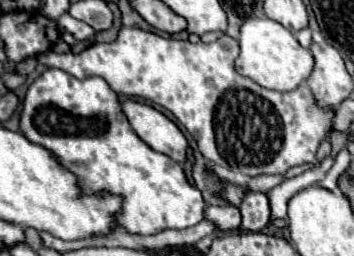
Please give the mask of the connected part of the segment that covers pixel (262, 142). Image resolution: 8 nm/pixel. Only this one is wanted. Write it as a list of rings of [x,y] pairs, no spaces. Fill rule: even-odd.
[[[122,28],[118,38],[110,44],[92,44],[80,54],[56,54],[48,50],[38,56],[38,62],[44,66],[60,68],[80,80],[100,76],[110,84],[110,88],[116,94],[136,96],[158,106],[164,106],[194,136],[194,140],[198,142],[198,150],[206,160],[222,168],[228,168],[236,174],[246,174],[250,178],[256,178],[260,174],[284,174],[292,166],[316,162],[316,150],[324,136],[332,130],[334,108],[322,108],[314,100],[314,94],[310,92],[308,84],[302,84],[298,90],[292,92],[276,92],[258,86],[256,82],[240,76],[234,70],[236,56],[238,42],[230,36],[222,36],[212,44],[192,44],[188,40],[162,38],[146,30]]]

